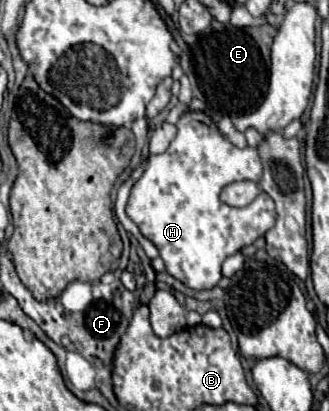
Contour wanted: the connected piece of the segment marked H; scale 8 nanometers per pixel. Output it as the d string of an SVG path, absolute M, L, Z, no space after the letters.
M201 111L185 113L177 123L177 137L171 141L169 149L161 155L149 157L149 167L145 169L143 177L133 185L129 201L127 201L127 215L139 227L141 235L147 237L159 251L159 257L167 265L167 273L175 279L183 281L191 289L211 289L219 283L221 265L229 255L241 251L241 247L255 243L263 237L277 219L273 199L267 193L259 193L251 205L245 207L231 207L225 205L219 195L221 189L233 181L261 181L261 157L255 147L239 149L233 143L225 141L221 133L217 133L217 125Z

